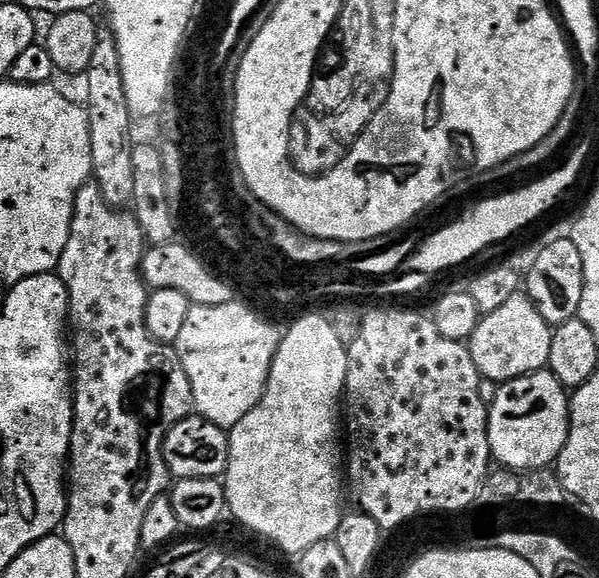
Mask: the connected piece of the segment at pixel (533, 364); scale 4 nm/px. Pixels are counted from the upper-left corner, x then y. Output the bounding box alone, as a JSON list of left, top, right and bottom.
[466,294,553,382]

